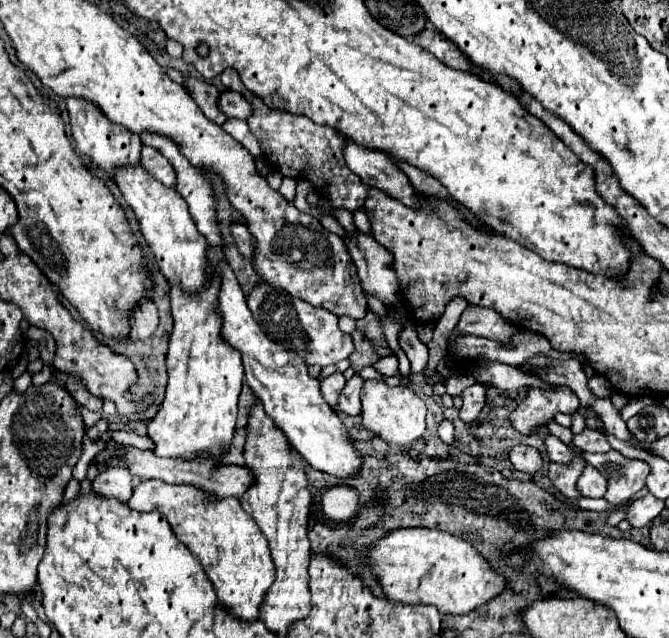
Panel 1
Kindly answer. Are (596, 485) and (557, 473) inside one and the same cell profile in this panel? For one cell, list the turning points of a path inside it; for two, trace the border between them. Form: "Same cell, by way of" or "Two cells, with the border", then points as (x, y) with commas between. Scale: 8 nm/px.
Two cells, with the border (581, 497), (581, 494), (578, 492), (577, 489), (577, 481), (578, 478), (581, 476), (582, 470), (584, 470), (584, 466), (587, 464)

